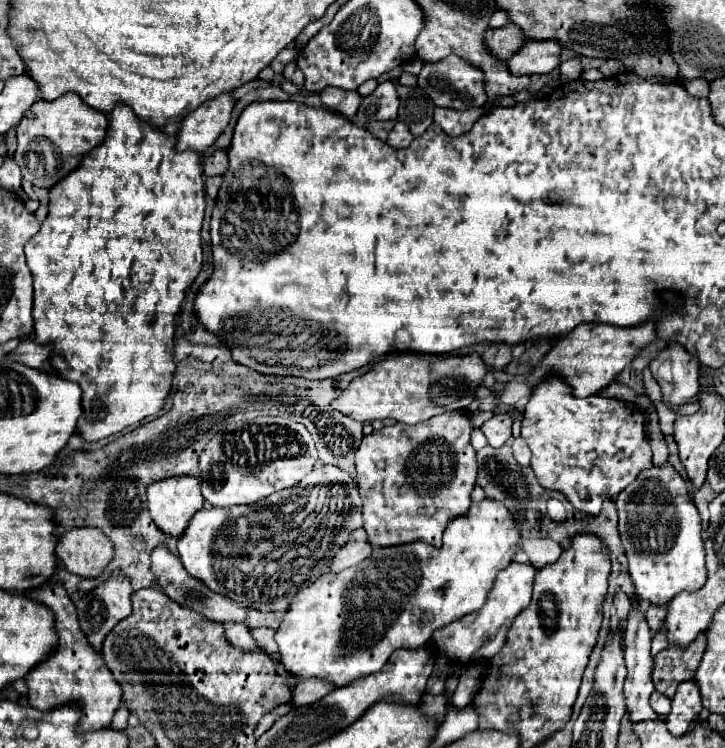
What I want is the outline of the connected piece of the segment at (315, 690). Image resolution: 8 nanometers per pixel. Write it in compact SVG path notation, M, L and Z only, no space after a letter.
M306 678L300 680L298 686L294 688L292 702L294 706L304 706L304 704L314 704L326 694L336 690L336 686L328 686L328 682L320 682L320 678Z

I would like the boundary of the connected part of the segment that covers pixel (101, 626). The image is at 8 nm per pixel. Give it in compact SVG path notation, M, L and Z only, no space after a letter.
M116 570L104 584L82 594L76 602L78 620L90 644L100 650L104 636L132 612L132 582Z

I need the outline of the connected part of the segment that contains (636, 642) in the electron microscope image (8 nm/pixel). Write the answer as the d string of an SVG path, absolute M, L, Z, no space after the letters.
M630 608L628 614L628 626L626 626L626 636L624 636L624 658L626 658L626 668L628 668L628 678L624 682L624 696L626 696L626 710L630 712L630 720L638 722L638 720L648 720L648 718L658 718L658 714L650 708L648 698L654 692L654 684L652 684L652 670L654 670L654 662L650 656L650 640L652 640L652 632L646 624L646 618L640 610Z

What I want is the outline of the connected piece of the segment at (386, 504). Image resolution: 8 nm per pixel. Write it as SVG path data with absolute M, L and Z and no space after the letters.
M444 412L420 424L394 424L364 436L356 452L356 484L364 500L364 530L372 546L396 546L426 540L432 546L442 544L446 524L470 508L470 494L476 484L476 450L470 444L474 432L468 412Z

